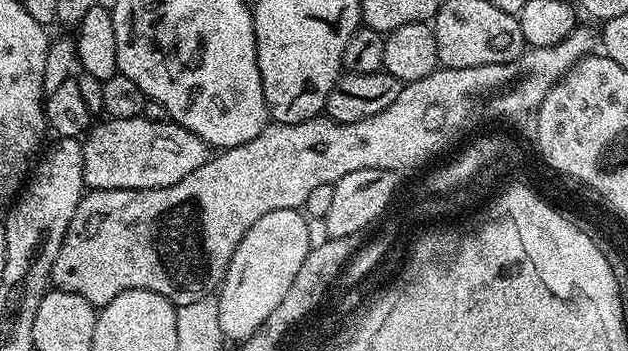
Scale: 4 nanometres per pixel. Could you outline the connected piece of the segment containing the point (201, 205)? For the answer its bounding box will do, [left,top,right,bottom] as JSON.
[50,25,596,309]

